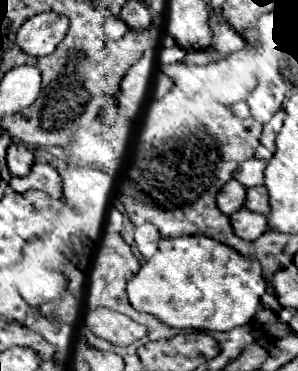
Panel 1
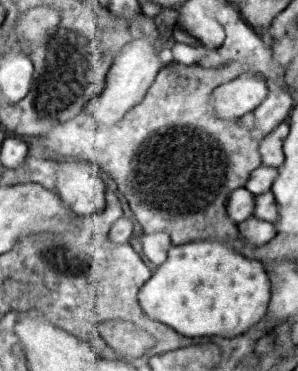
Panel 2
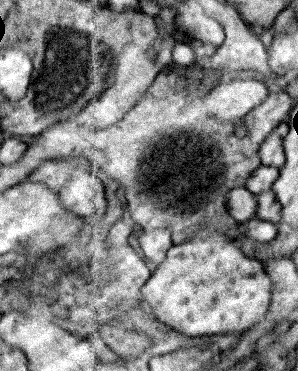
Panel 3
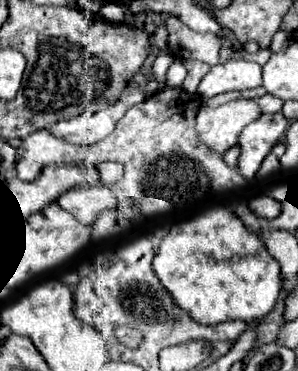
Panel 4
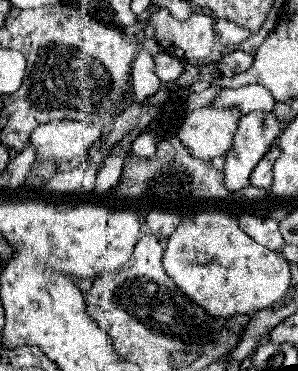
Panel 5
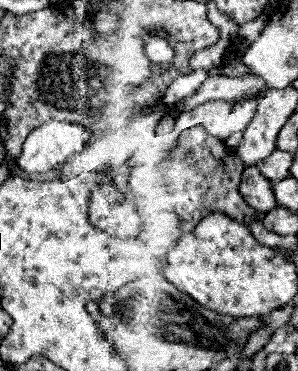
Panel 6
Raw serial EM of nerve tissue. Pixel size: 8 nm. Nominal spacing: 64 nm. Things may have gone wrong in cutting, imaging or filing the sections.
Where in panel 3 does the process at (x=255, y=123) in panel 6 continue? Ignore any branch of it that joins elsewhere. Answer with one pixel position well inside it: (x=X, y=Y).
(x=265, y=118)

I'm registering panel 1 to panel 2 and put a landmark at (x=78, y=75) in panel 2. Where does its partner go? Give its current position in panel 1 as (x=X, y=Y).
(x=89, y=84)

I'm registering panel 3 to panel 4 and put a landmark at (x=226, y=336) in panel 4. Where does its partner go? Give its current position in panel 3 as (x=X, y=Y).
(x=218, y=346)

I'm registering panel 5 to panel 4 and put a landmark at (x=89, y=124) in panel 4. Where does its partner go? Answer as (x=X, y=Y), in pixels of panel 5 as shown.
(x=85, y=128)

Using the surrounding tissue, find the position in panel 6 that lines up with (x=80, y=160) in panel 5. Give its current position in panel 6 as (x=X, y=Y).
(x=78, y=154)

